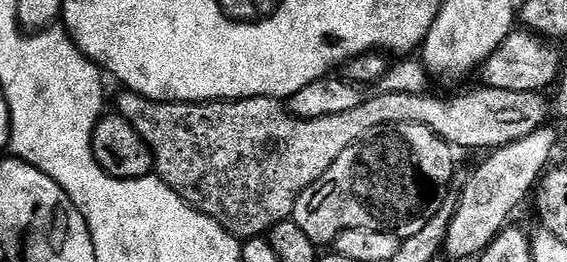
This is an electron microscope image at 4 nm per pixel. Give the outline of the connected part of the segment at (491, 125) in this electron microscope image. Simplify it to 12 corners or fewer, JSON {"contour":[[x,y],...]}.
{"contour":[[542,92],[370,94],[296,119],[267,97],[115,111],[157,178],[244,241],[353,143],[423,125],[454,149],[550,122]]}

